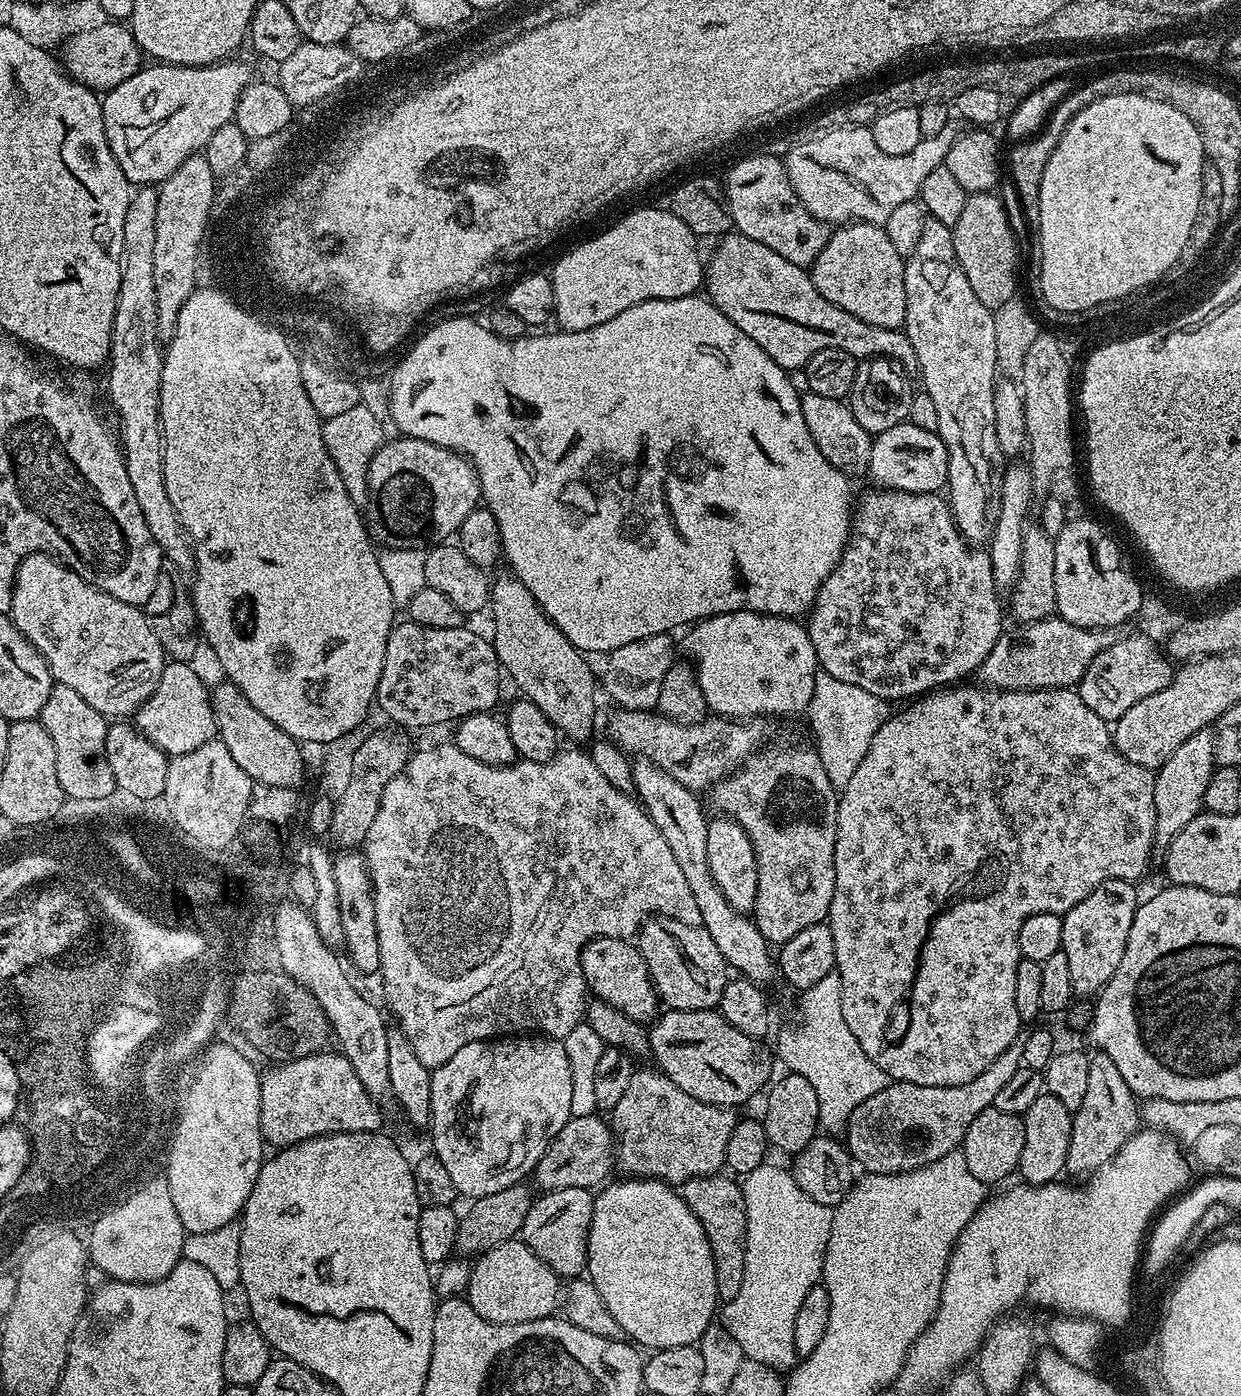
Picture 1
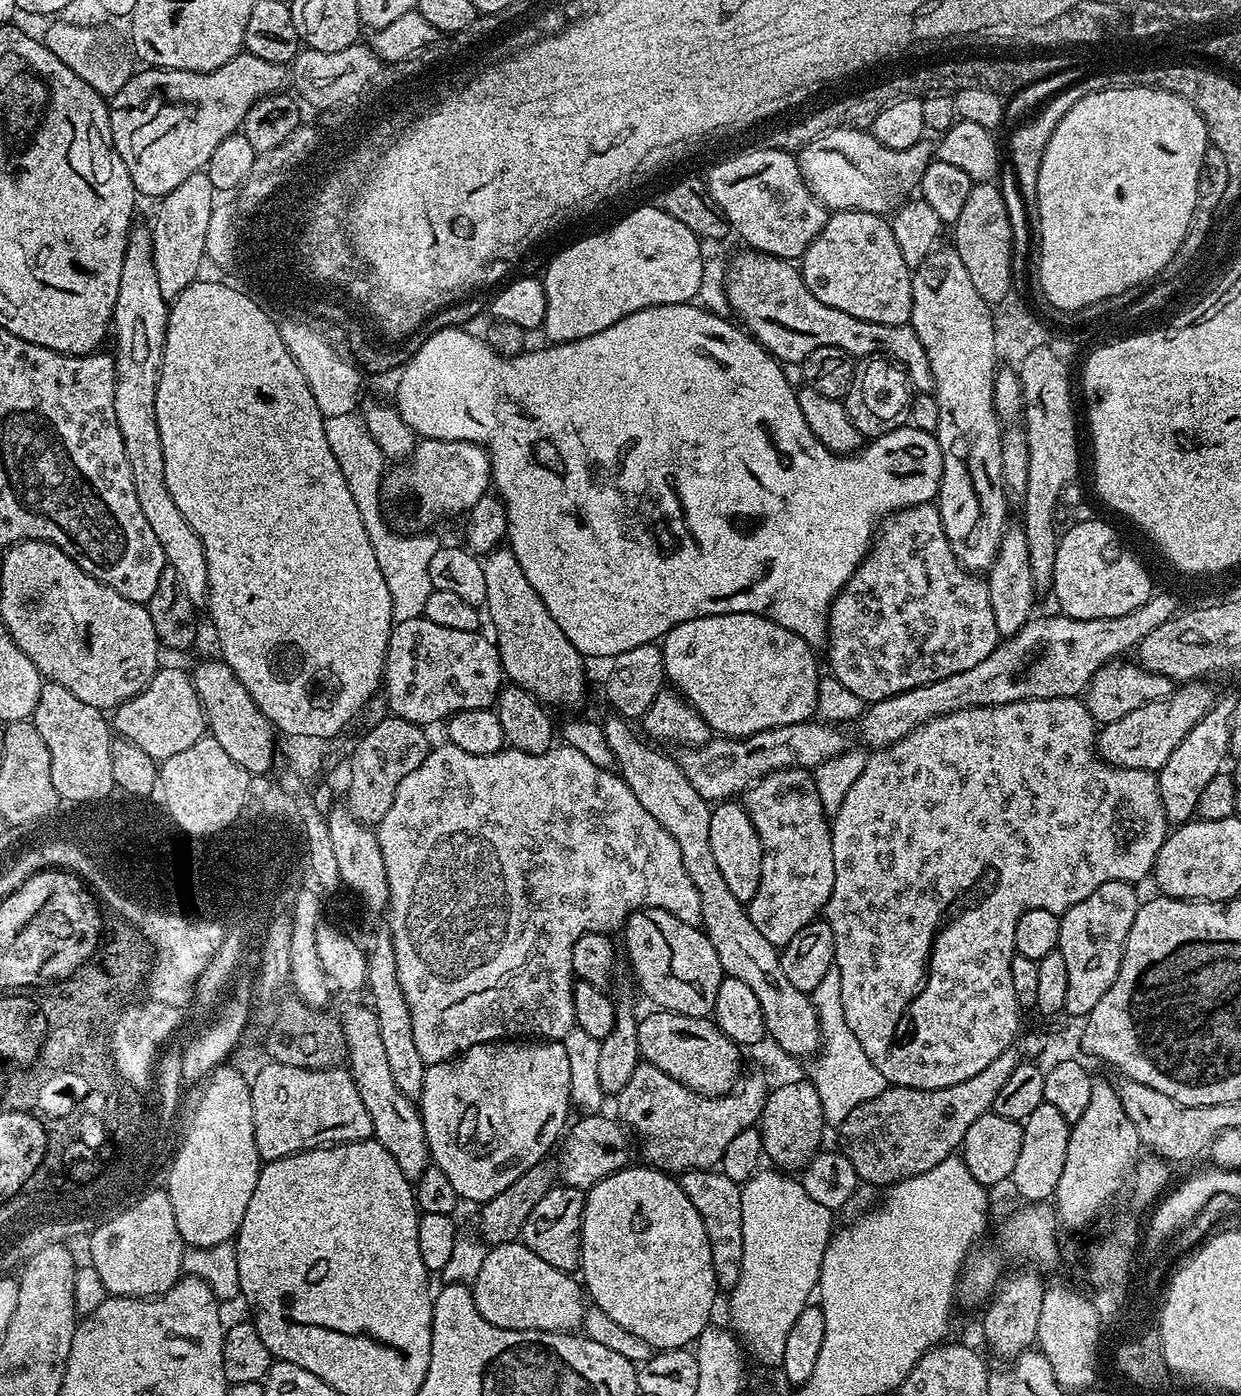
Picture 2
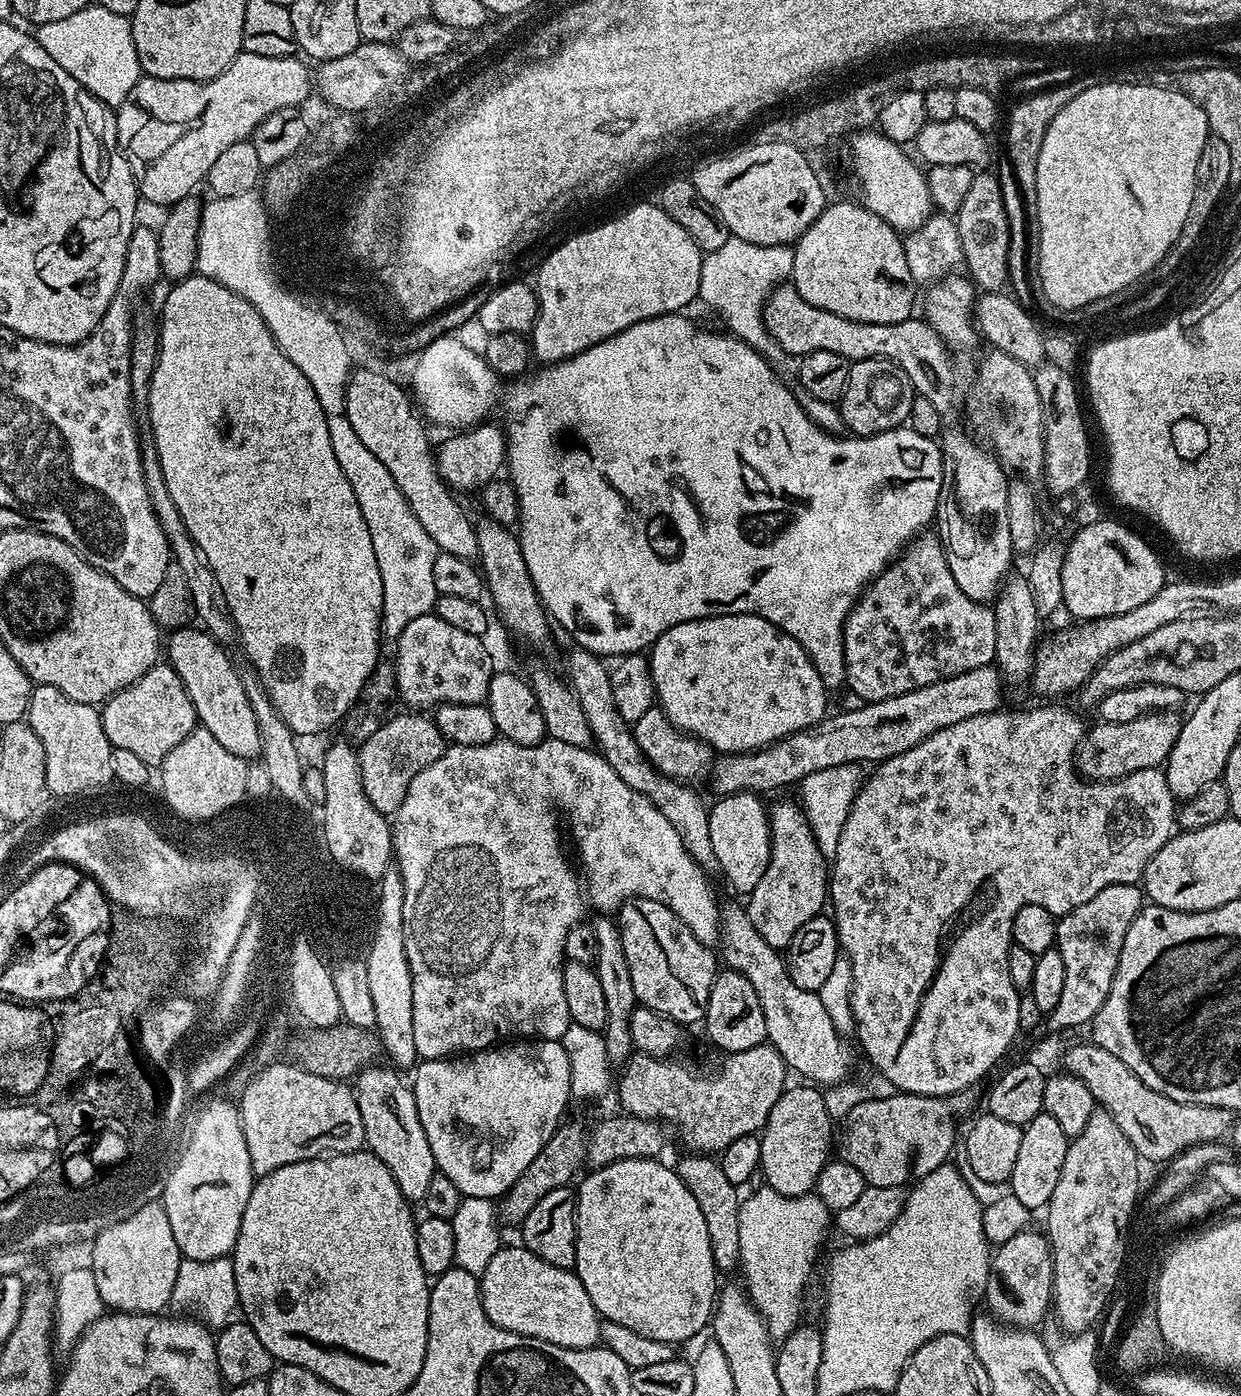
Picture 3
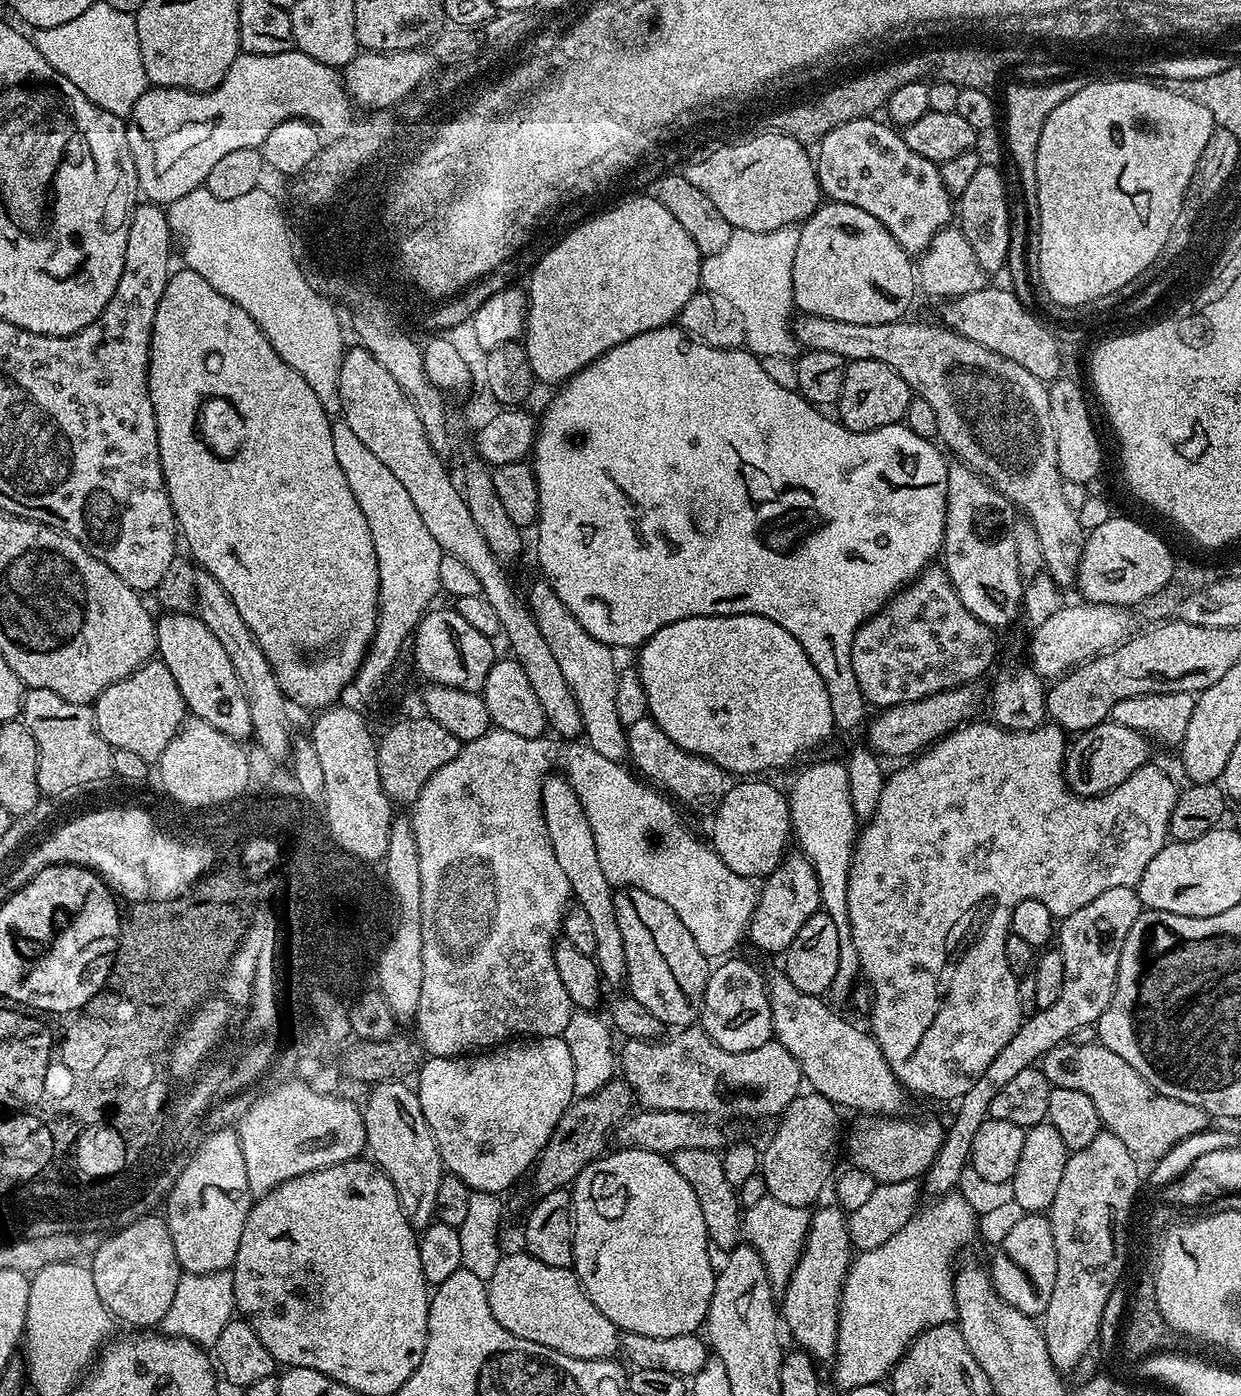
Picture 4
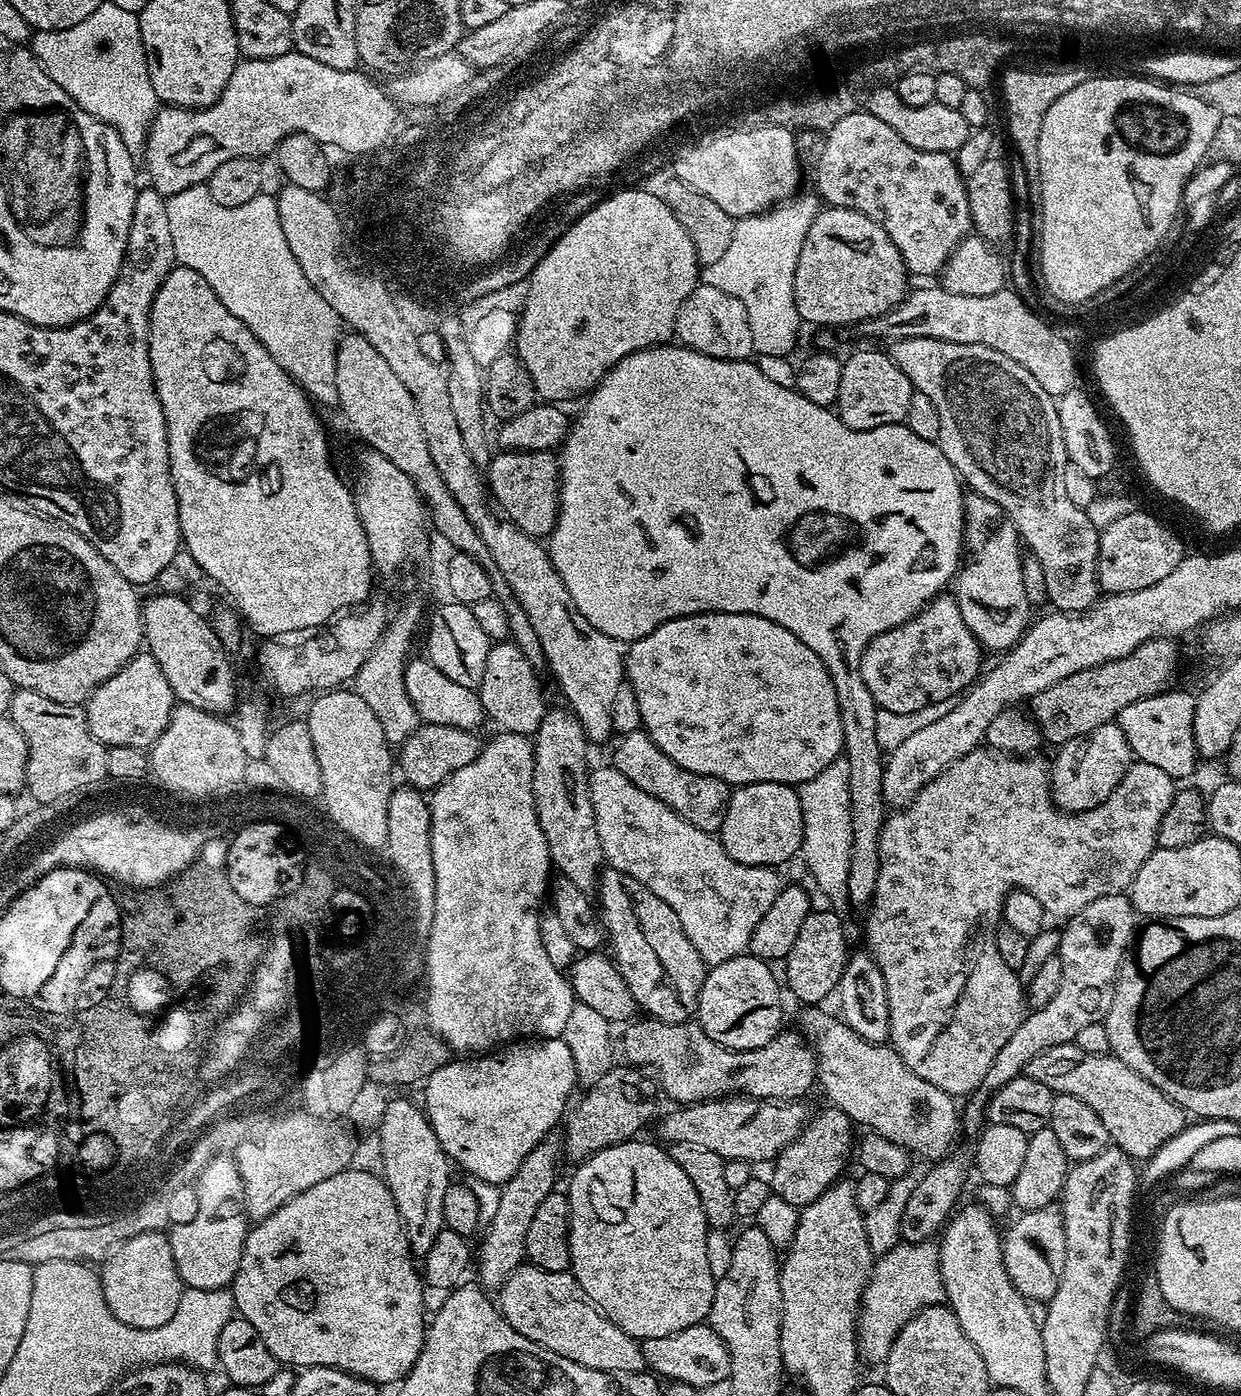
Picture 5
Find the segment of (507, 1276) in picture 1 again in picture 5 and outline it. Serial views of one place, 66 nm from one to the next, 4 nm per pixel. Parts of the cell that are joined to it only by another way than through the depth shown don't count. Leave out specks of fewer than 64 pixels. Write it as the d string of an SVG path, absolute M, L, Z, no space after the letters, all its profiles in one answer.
M529 1263L520 1265L497 1291L496 1305L503 1318L523 1337L578 1365L609 1374L645 1369L639 1341L597 1311L571 1271L546 1271Z

